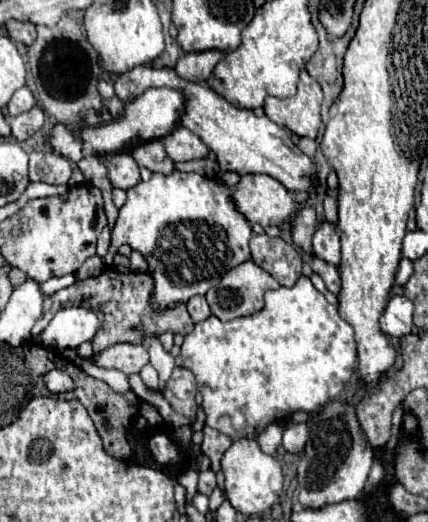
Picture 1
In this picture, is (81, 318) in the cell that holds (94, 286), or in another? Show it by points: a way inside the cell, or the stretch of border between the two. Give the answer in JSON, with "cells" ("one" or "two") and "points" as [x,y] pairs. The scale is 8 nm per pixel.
{"cells":"two","points":[[33,337],[39,335],[51,322],[51,319],[61,309],[68,308],[68,306],[81,306],[102,313],[102,327],[97,333]]}

